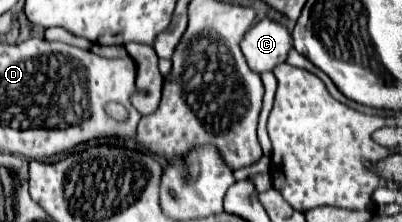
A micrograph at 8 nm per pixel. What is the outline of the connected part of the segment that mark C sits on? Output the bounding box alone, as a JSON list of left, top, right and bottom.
[241,18,293,74]

